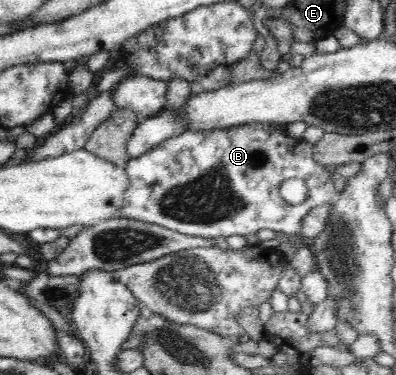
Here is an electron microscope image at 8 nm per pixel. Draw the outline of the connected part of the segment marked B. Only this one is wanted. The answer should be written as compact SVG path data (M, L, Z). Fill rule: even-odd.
M251 122L226 129L184 132L131 158L125 165L129 183L124 193L124 204L115 216L151 222L174 232L215 241L234 234L256 234L262 229L301 236L306 214L314 207L329 204L336 191L330 174L315 161L313 145L304 138L296 140L289 136L286 125ZM290 178L304 180L308 187L306 200L296 206L284 202L280 196L282 182Z

